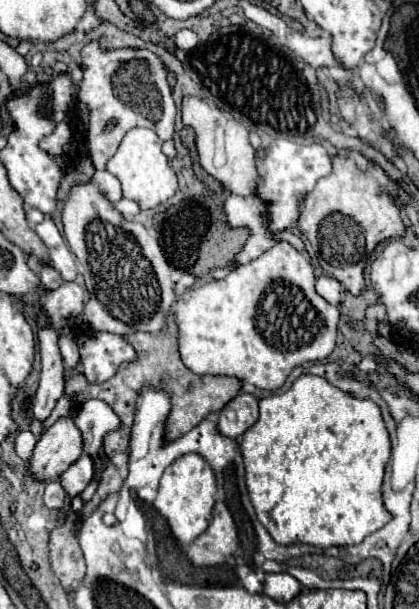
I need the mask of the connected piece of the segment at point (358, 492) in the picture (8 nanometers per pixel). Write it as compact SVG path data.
M303 373L285 393L263 397L259 401L259 419L245 431L241 451L249 499L257 519L281 545L355 545L393 517L383 503L383 477L391 443L381 409L373 399L341 391L325 377Z

